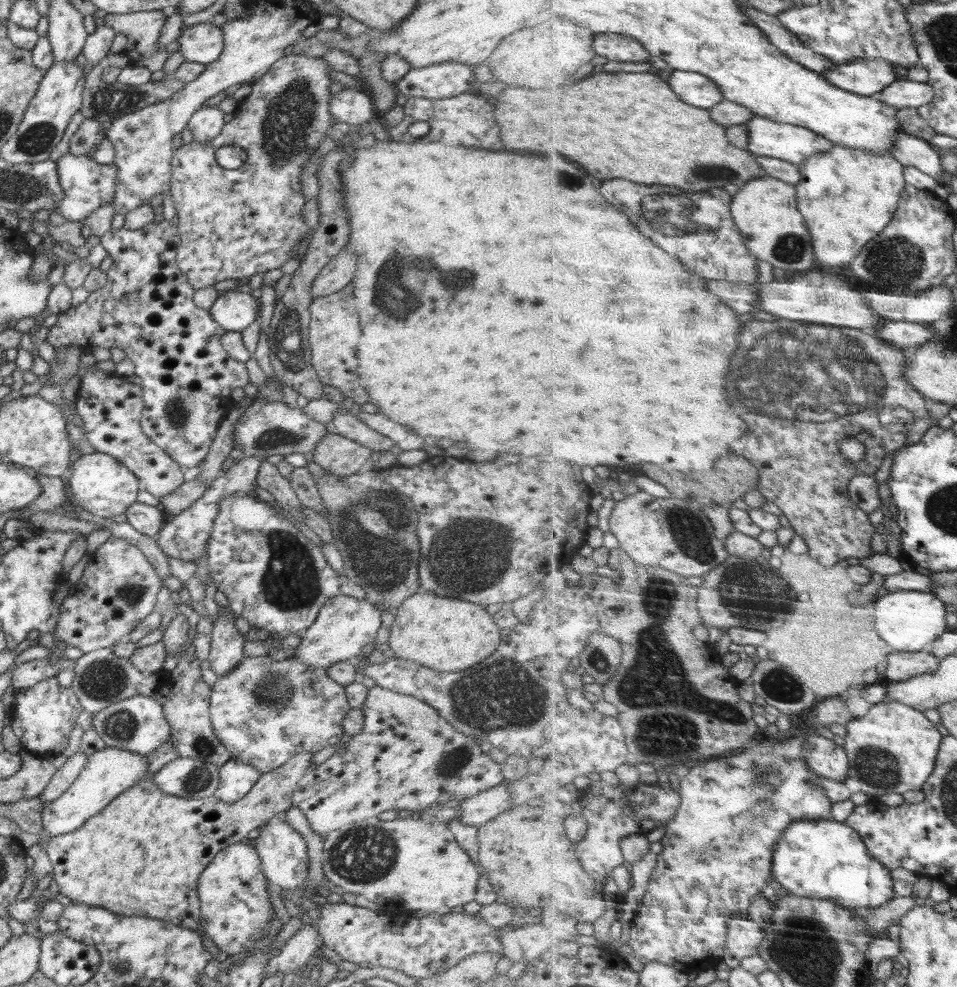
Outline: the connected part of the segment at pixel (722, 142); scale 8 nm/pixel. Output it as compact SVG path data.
M604 70L602 74L594 74L594 76L584 78L580 84L562 86L562 88L544 88L544 90L528 90L528 88L508 86L494 100L496 100L494 102L494 116L496 116L496 122L500 126L500 138L502 138L506 148L530 150L530 152L542 152L542 154L566 154L566 156L578 160L580 164L584 164L589 172L602 182L616 178L628 178L628 180L634 180L634 182L639 182L640 184L675 185L682 187L688 192L702 192L709 191L714 187L725 187L729 182L737 182L740 186L745 186L751 180L769 176L766 169L762 168L762 165L757 161L759 155L749 149L744 150L736 146L729 139L728 128L722 126L711 117L711 109L684 102L679 97L679 94L674 91L669 81L662 80L660 75L650 73L650 71L610 74L610 72Z

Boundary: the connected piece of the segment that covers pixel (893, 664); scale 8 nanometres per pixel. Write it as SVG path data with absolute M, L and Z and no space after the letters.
M930 649L918 652L898 651L888 658L886 676L890 681L900 682L924 674L934 674L941 667L941 661Z

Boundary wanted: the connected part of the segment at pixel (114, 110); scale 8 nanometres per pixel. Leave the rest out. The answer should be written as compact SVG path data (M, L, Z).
M100 62L87 74L86 84L82 93L82 104L79 110L85 118L93 118L97 120L100 125L108 126L117 118L122 118L125 114L131 114L135 110L140 110L145 106L150 106L158 102L164 102L176 92L183 89L184 84L172 76L164 77L158 82L148 82L141 86L127 86L121 84L119 81L114 83L106 83L102 81L102 69L105 62Z

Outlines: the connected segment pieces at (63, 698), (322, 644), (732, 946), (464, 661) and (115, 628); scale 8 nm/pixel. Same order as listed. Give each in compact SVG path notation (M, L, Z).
M55 675L16 692L10 725L22 748L31 753L37 755L45 752L66 753L68 736L81 710L81 704L74 691L71 687L62 687Z
M343 593L337 594L324 603L317 619L303 632L300 644L291 657L308 666L318 666L322 669L364 653L375 644L383 611L381 607L366 599L360 600Z
M749 916L735 917L729 923L729 940L723 964L735 969L747 958L758 955L766 933L763 926Z
M421 591L409 596L395 612L395 626L390 628L388 639L390 655L439 670L440 672L458 672L470 668L488 658L503 640L500 629L484 606L466 602L459 598L448 598L432 592Z
M112 535L104 544L90 553L89 562L81 578L71 588L57 611L58 622L53 635L55 642L62 641L70 646L81 648L84 653L114 646L126 639L141 620L144 620L156 606L156 595L163 583L155 573L154 567L148 563L142 551L126 539Z

